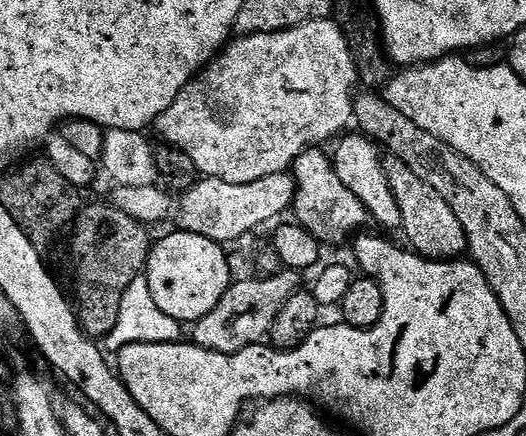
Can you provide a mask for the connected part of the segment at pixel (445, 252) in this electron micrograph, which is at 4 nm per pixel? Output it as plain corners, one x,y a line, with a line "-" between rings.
389,154
383,160
384,172
388,178
388,184
392,190
392,196
396,198
396,204
400,210
400,227
408,238
407,246
415,251
417,255
424,255
428,259
459,259
468,251
468,238
462,229
462,221
454,217
454,209
442,201
442,197
431,185
426,185
410,165
406,165
397,155

